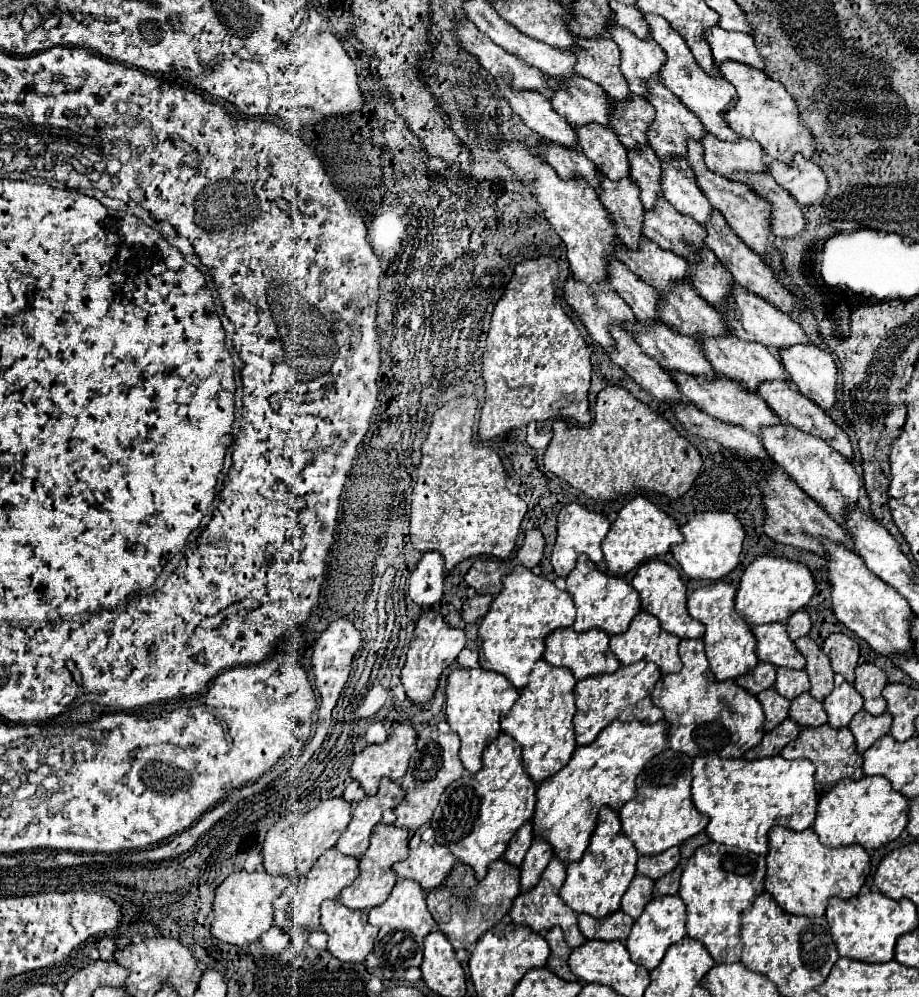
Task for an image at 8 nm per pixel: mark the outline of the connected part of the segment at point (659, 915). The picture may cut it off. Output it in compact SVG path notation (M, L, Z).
M664 895L652 899L642 911L642 915L634 921L634 927L626 939L626 947L630 951L632 961L652 971L662 961L666 949L682 937L686 937L686 907L678 895Z

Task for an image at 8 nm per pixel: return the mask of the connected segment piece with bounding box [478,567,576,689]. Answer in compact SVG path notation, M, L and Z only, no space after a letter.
M516 567L502 579L504 589L494 597L490 611L480 621L478 629L478 653L480 667L502 673L516 689L528 683L532 665L542 659L546 651L546 635L560 627L572 627L574 623L574 599L566 591L560 591L552 581L542 575L534 575L530 569Z

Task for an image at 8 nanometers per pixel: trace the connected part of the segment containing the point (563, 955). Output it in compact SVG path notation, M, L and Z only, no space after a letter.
M554 927L554 929L550 929L546 935L544 935L544 939L548 941L548 945L550 945L550 957L548 957L548 961L546 961L546 967L548 969L552 969L556 975L560 975L562 979L566 979L566 981L578 981L578 977L570 971L570 967L568 967L568 955L570 955L570 947L568 947L568 943L566 943L566 939L564 939L564 935L562 935L562 929L558 929L558 927Z

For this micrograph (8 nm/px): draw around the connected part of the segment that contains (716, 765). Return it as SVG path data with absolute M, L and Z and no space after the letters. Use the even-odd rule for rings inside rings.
M780 755L754 761L744 757L696 757L692 765L692 801L696 809L710 819L706 827L709 841L766 855L770 827L782 825L794 831L808 829L816 819L818 805L814 771L816 767L810 759L788 761Z

